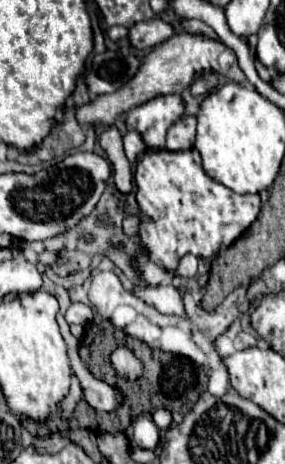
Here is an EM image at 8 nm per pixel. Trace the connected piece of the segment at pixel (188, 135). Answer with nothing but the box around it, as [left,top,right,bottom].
[166,115,196,151]

